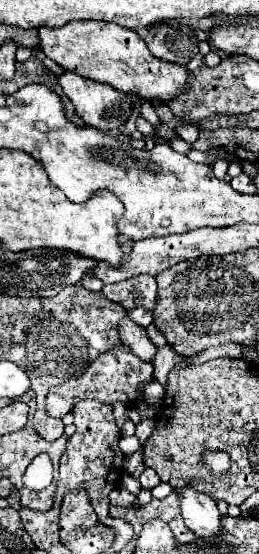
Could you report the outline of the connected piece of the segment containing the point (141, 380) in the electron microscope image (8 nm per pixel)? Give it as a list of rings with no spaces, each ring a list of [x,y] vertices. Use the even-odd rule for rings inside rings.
[[[115,346],[113,350],[101,354],[79,378],[71,378],[59,386],[53,386],[46,396],[46,410],[49,416],[62,419],[67,412],[73,409],[74,398],[95,398],[103,404],[111,404],[115,400],[121,400],[125,404],[131,404],[135,396],[143,394],[145,386],[153,382],[153,364],[147,364],[127,352],[123,346]]]

